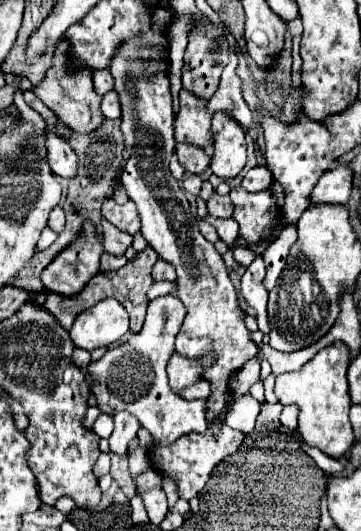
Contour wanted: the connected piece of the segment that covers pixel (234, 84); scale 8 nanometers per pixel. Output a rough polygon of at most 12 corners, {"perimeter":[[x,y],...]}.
{"perimeter":[[227,30],[229,63],[210,110],[226,110],[256,138],[236,76],[236,40]]}

